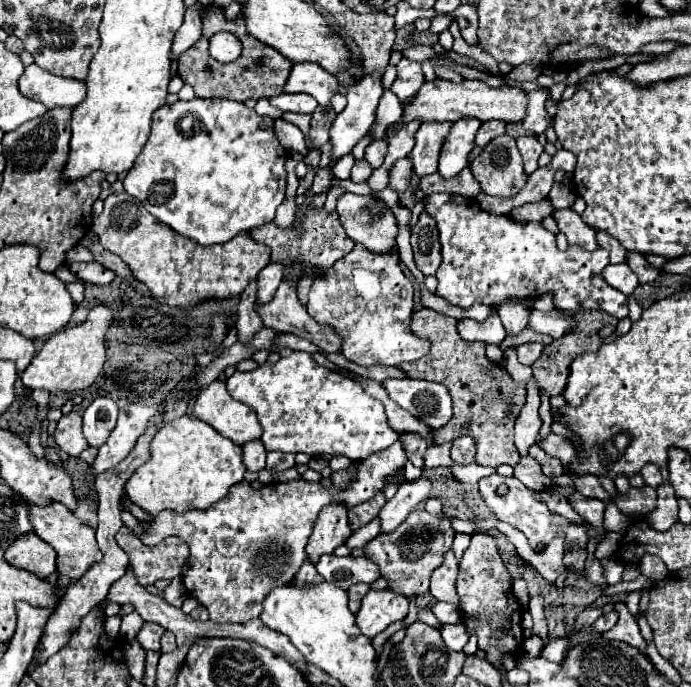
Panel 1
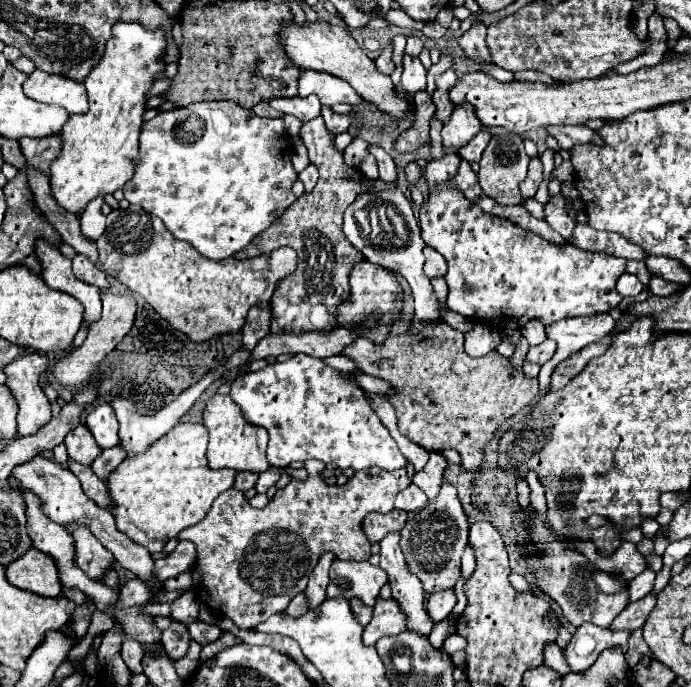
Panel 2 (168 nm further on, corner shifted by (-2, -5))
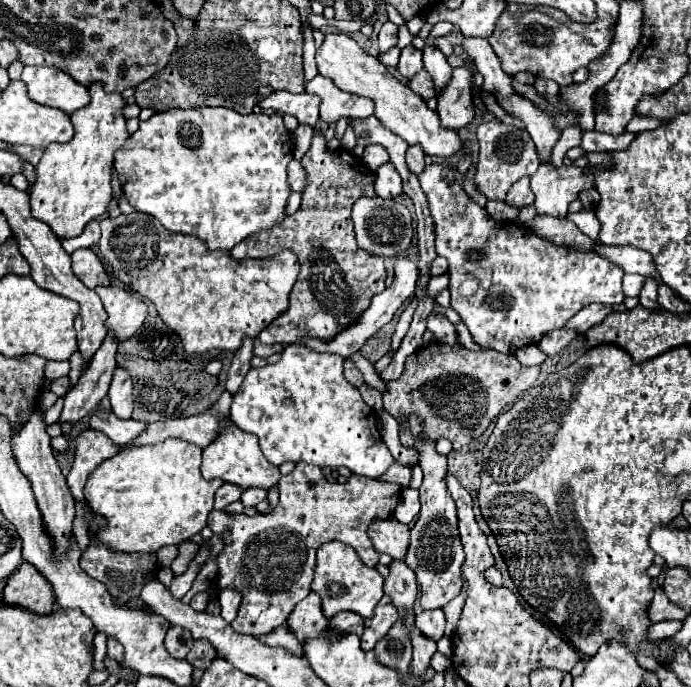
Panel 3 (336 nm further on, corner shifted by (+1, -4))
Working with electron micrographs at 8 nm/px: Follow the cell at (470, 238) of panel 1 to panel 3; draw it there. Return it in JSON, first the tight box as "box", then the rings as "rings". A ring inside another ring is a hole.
{"box":[419,162,625,354],"rings":[[[443,162],[443,164],[431,164],[431,166],[425,166],[425,170],[421,172],[419,176],[419,182],[421,182],[421,188],[427,196],[427,202],[429,202],[429,212],[433,216],[433,222],[435,222],[435,250],[439,256],[447,258],[449,262],[449,292],[451,292],[451,308],[461,316],[461,320],[465,322],[465,326],[469,328],[469,332],[473,334],[473,340],[485,348],[493,348],[497,352],[503,352],[503,354],[515,354],[521,346],[525,344],[535,344],[539,342],[547,332],[551,330],[557,330],[557,328],[563,328],[565,322],[577,314],[581,308],[589,306],[591,302],[599,302],[599,304],[621,304],[625,294],[621,290],[621,278],[623,278],[623,270],[621,266],[613,264],[609,258],[597,254],[597,252],[575,252],[575,250],[567,250],[563,246],[555,246],[543,238],[539,238],[537,234],[533,234],[527,226],[523,224],[517,224],[517,222],[497,222],[493,220],[485,208],[479,208],[467,194],[465,190],[461,188],[461,184],[455,180],[455,170],[449,162]],[[471,252],[481,252],[483,256],[479,260],[471,260]]]}

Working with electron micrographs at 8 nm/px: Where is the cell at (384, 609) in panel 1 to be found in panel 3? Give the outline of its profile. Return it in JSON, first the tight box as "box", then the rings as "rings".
{"box":[361,604,397,650],"rings":[[[393,604],[387,606],[377,606],[373,618],[365,620],[365,632],[361,636],[361,648],[363,650],[373,650],[377,640],[381,640],[397,622],[397,610]]]}

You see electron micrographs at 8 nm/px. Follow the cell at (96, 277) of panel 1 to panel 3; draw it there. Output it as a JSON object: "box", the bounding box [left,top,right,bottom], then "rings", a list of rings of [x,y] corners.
{"box":[71,248,109,288],"rings":[[[81,248],[71,254],[73,258],[73,274],[87,286],[87,288],[97,288],[97,286],[107,286],[109,276],[101,264],[101,260],[95,256],[93,250]]]}

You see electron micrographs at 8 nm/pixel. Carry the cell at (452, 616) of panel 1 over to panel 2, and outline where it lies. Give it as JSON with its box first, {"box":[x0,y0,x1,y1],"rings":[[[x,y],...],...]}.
{"box":[380,533,434,637],"rings":[[[390,533],[380,541],[380,567],[388,573],[392,599],[396,599],[402,613],[406,615],[406,629],[428,637],[434,623],[424,611],[424,589],[420,579],[408,571],[398,541],[400,533]]]}

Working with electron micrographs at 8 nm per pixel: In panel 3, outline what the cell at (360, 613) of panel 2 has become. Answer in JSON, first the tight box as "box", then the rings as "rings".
{"box":[329,610,363,634],"rings":[[[343,610],[339,614],[335,614],[329,624],[333,624],[335,630],[339,632],[355,632],[355,634],[363,634],[363,618],[357,614],[357,612],[349,612],[349,610]]]}

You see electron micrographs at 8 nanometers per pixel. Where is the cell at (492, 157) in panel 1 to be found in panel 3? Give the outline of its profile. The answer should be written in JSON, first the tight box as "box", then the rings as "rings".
{"box":[475,122,539,200],"rings":[[[483,122],[477,128],[477,140],[481,144],[479,160],[475,166],[475,186],[487,200],[505,200],[509,188],[521,178],[531,176],[539,168],[539,156],[535,144],[527,132],[503,122]]]}

